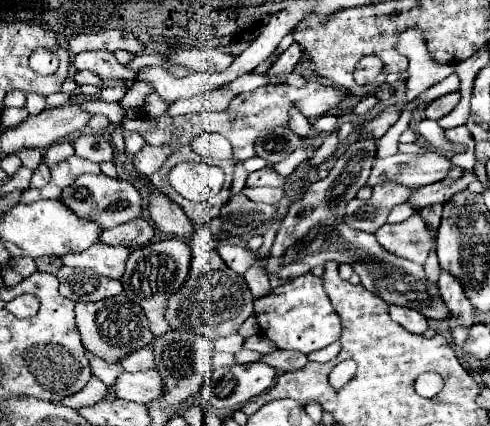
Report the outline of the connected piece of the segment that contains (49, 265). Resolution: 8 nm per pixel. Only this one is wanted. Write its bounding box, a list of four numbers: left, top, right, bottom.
[36,256,62,274]

